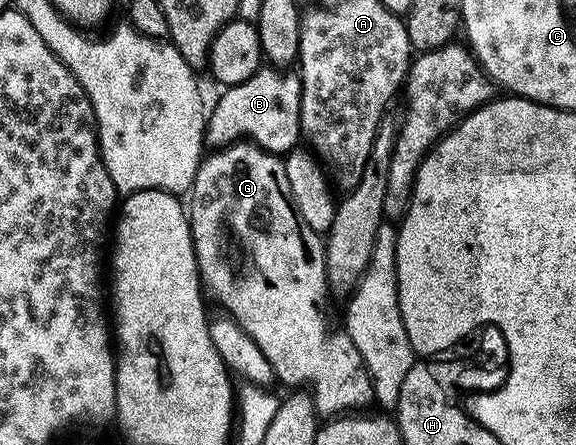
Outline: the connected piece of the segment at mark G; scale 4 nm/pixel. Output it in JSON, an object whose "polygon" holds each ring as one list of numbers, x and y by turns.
{"polygon":[[241,141,231,143,229,147,221,147,215,153,208,153,201,158,200,167,196,170,196,181,192,185,190,192,192,198,192,207,190,203,190,222,192,224,192,244,196,250,196,264,200,270,200,282,203,290,209,296,213,295,222,306,225,307,227,318,233,319,244,332,255,341,258,349,266,357,266,361,272,367,272,374,277,380,281,379,284,383,289,383,292,389,300,389,303,383,308,383,311,379,320,379,325,375,326,378,332,379,336,371,328,367,328,363,340,367,340,407,341,412,356,413,361,409,368,409,373,406,376,394,372,388,372,378,368,375,368,367,364,363,362,353,354,345,354,341,346,333,341,334,340,355,328,351,328,327,324,324,324,315,320,312,320,307,324,307,330,300,328,289,328,270,324,264,324,244,321,232,310,229,302,217,302,213,296,207,296,198,294,189,290,189,290,177,286,177,286,169,281,156,272,154,271,151,264,151,251,141]]}

